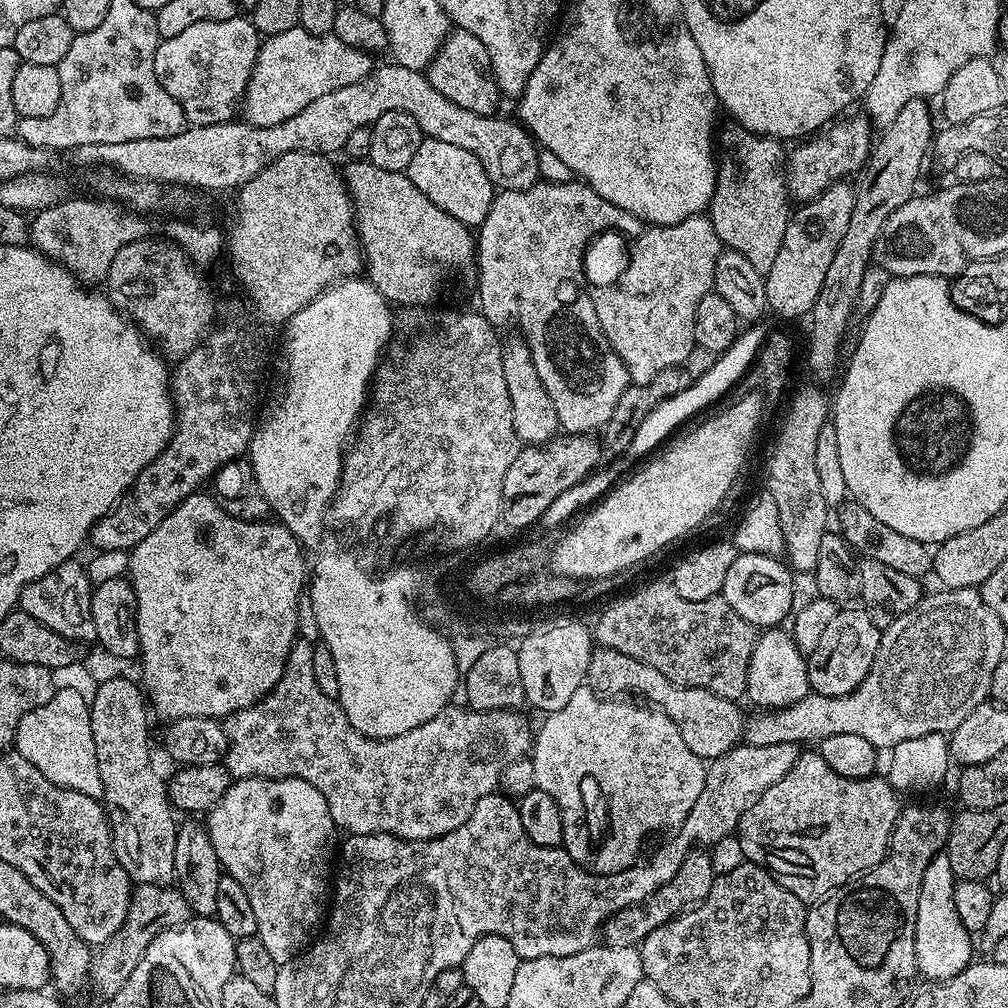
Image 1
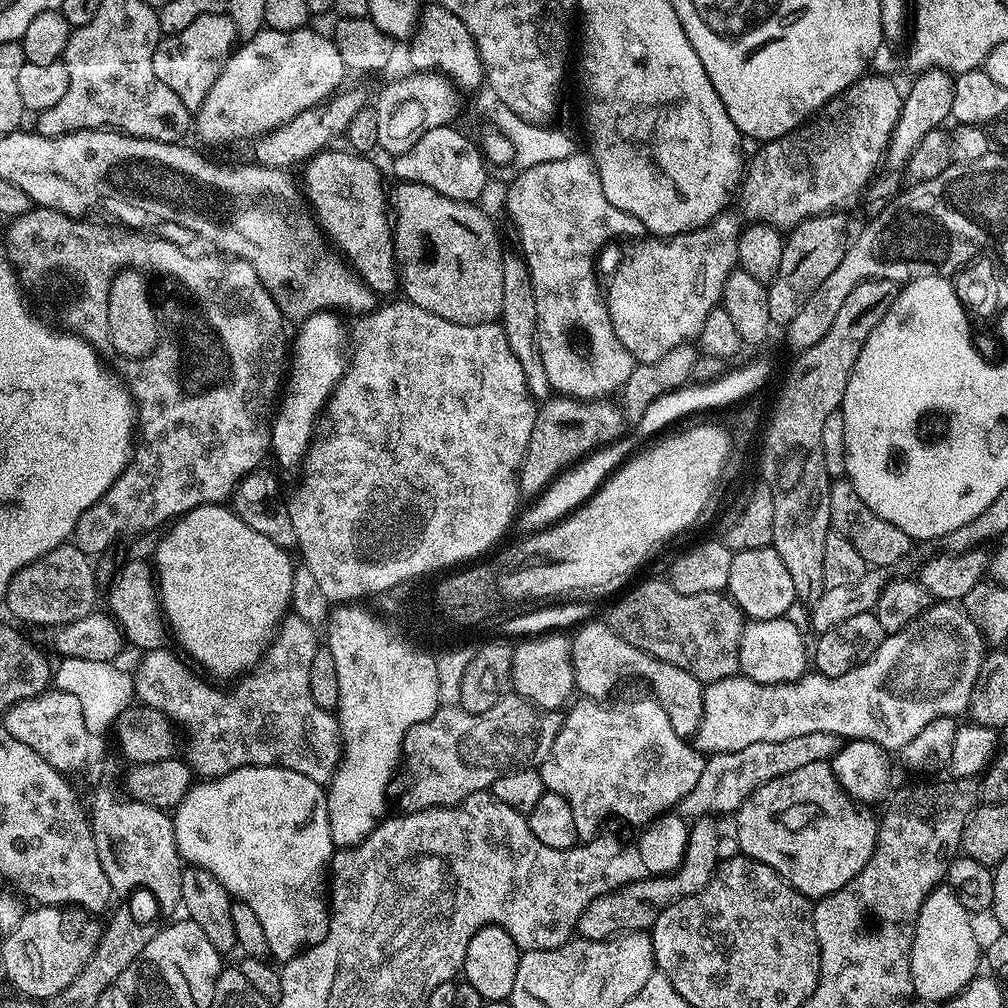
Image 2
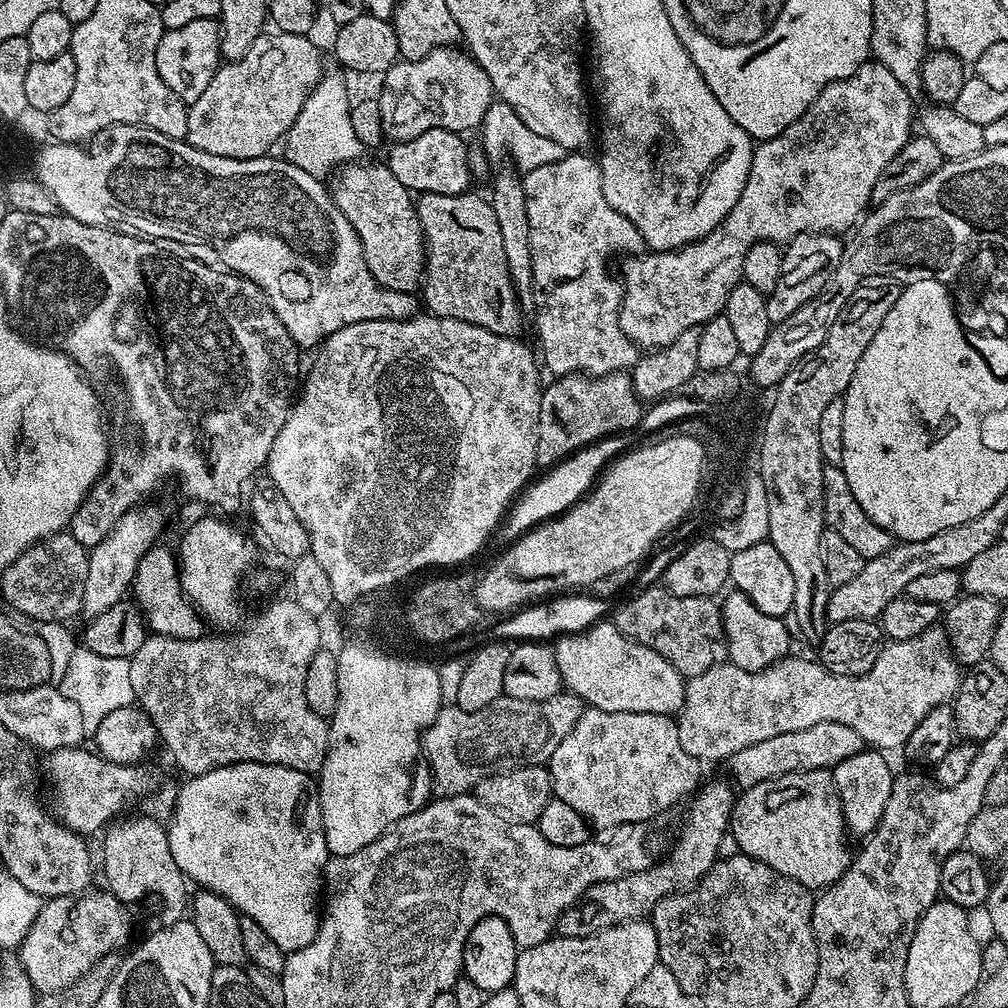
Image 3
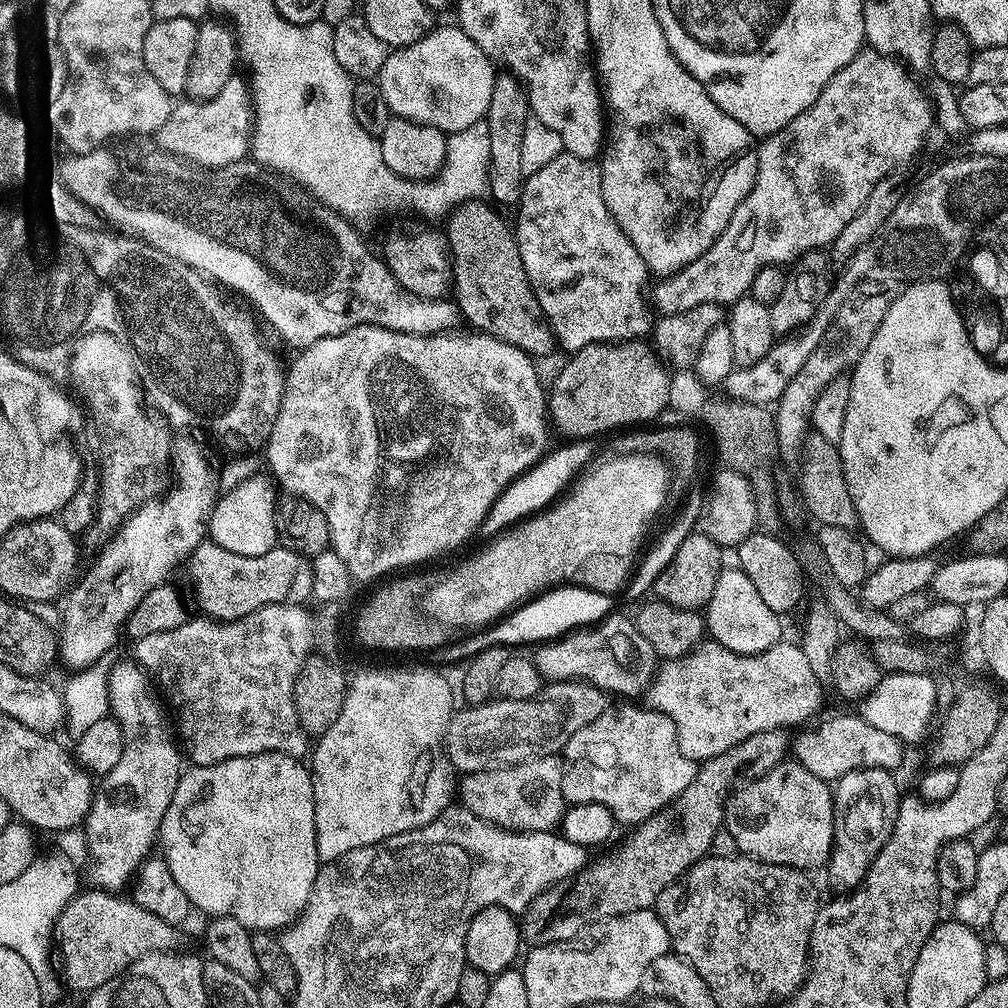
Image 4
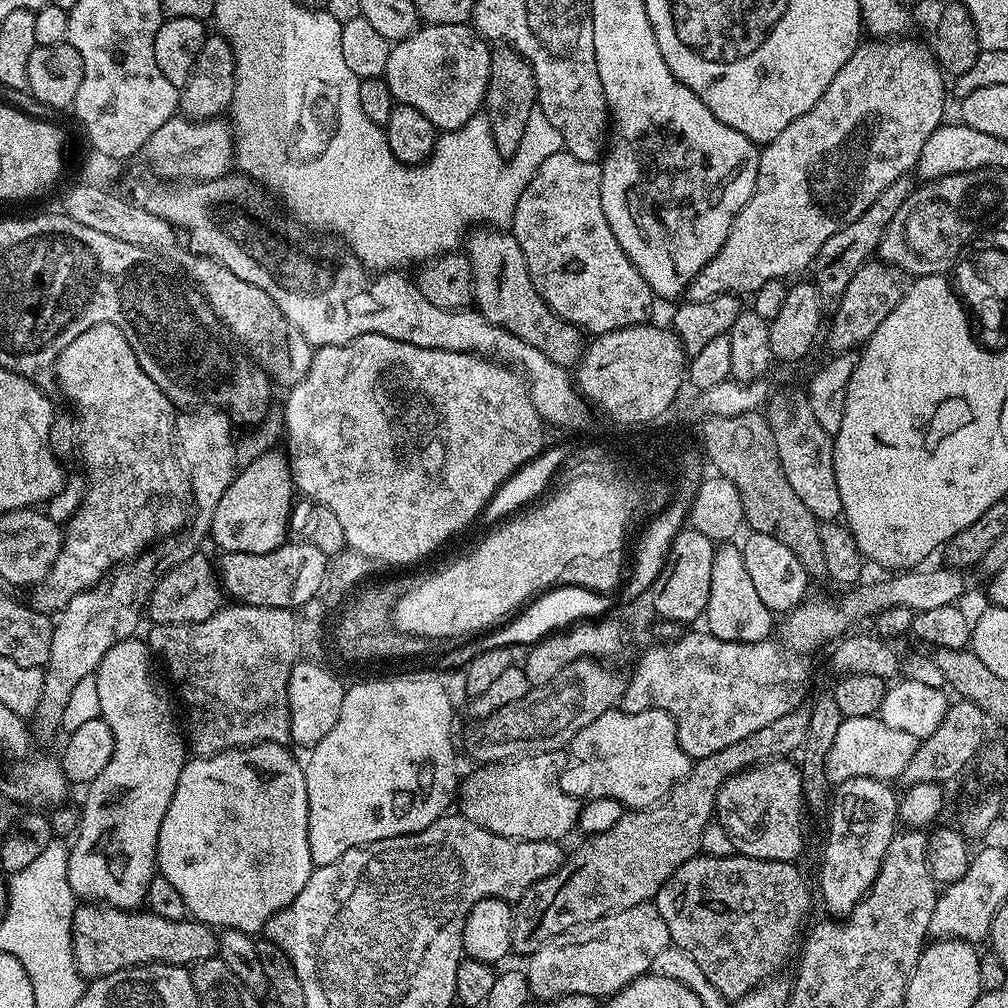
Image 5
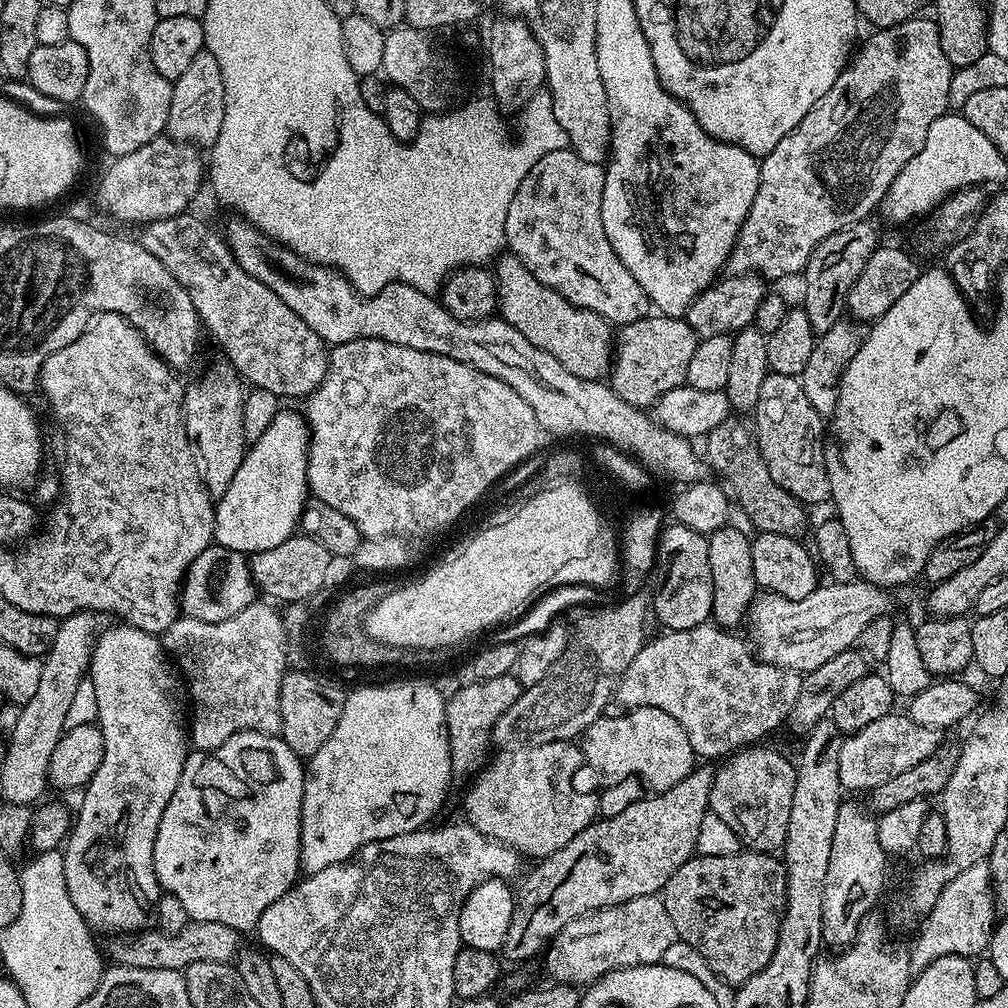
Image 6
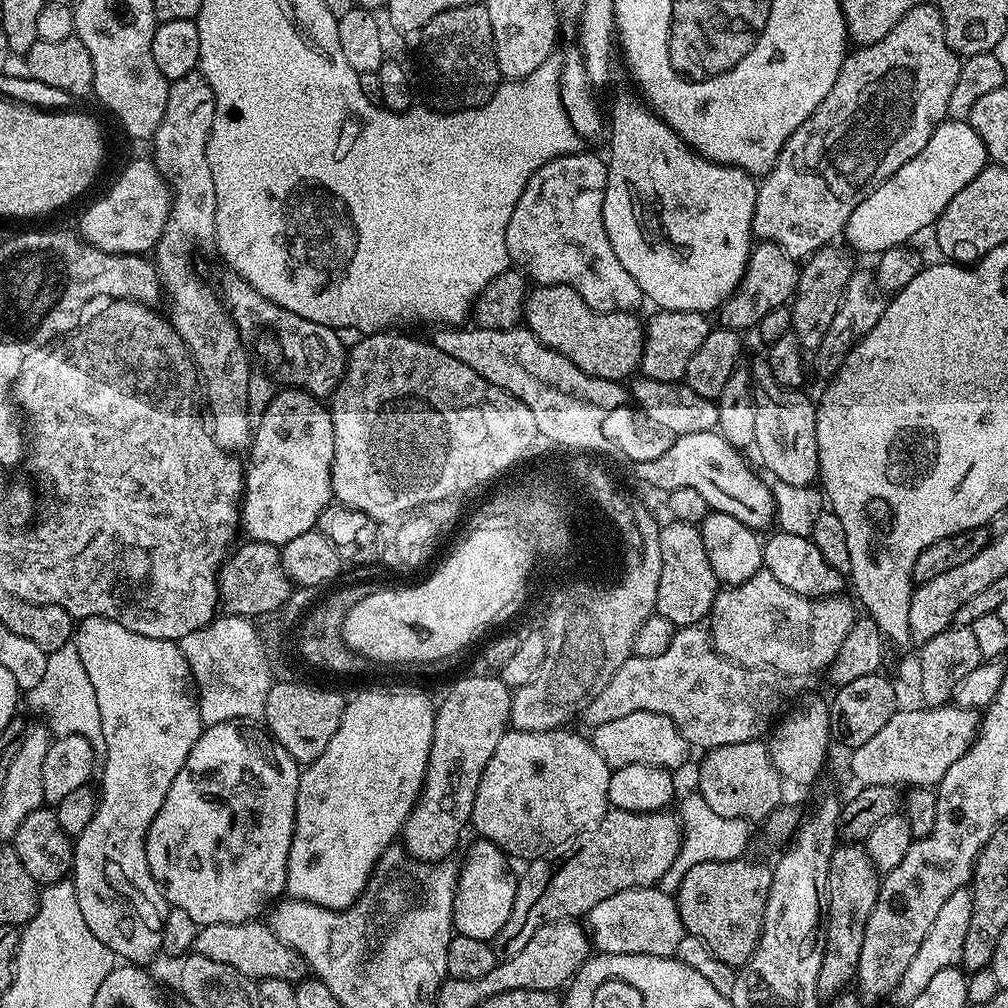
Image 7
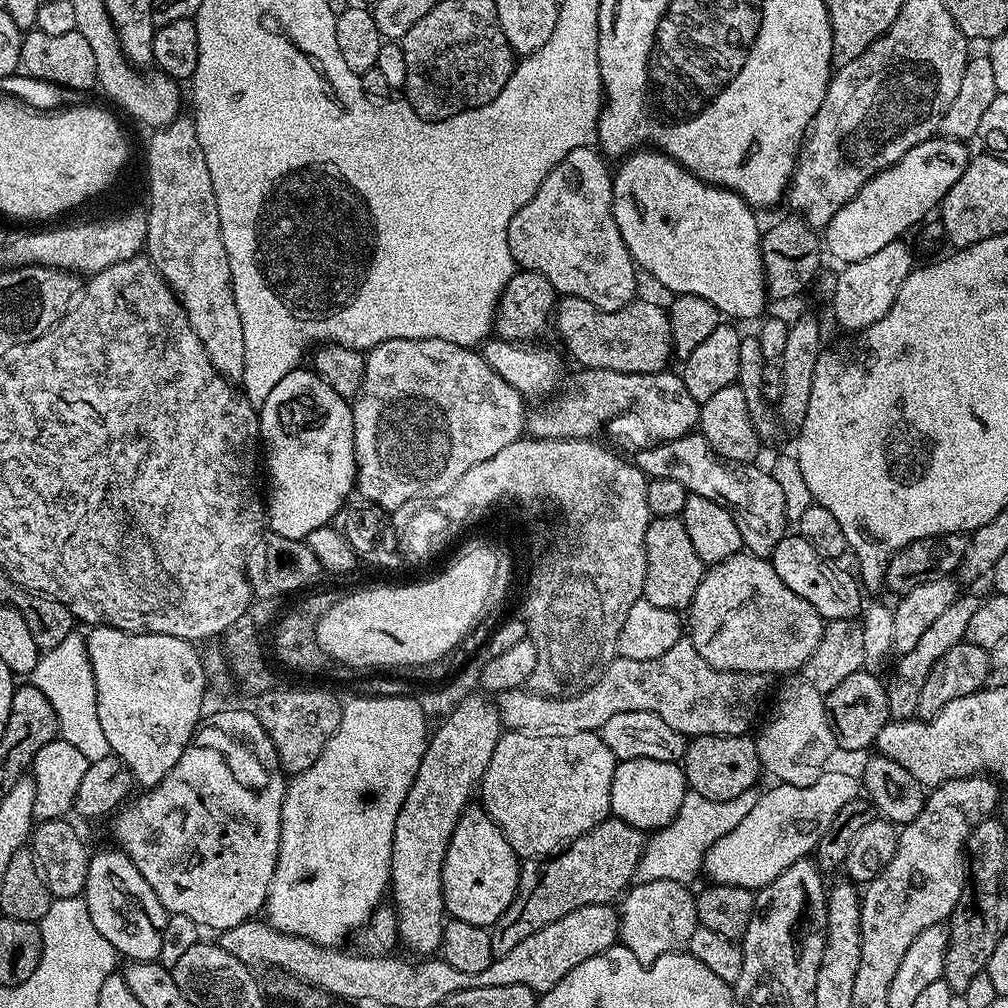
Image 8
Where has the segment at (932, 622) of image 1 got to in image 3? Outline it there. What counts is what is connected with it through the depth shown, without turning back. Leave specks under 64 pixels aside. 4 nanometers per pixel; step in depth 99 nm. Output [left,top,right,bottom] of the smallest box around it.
[676,626,962,762]

